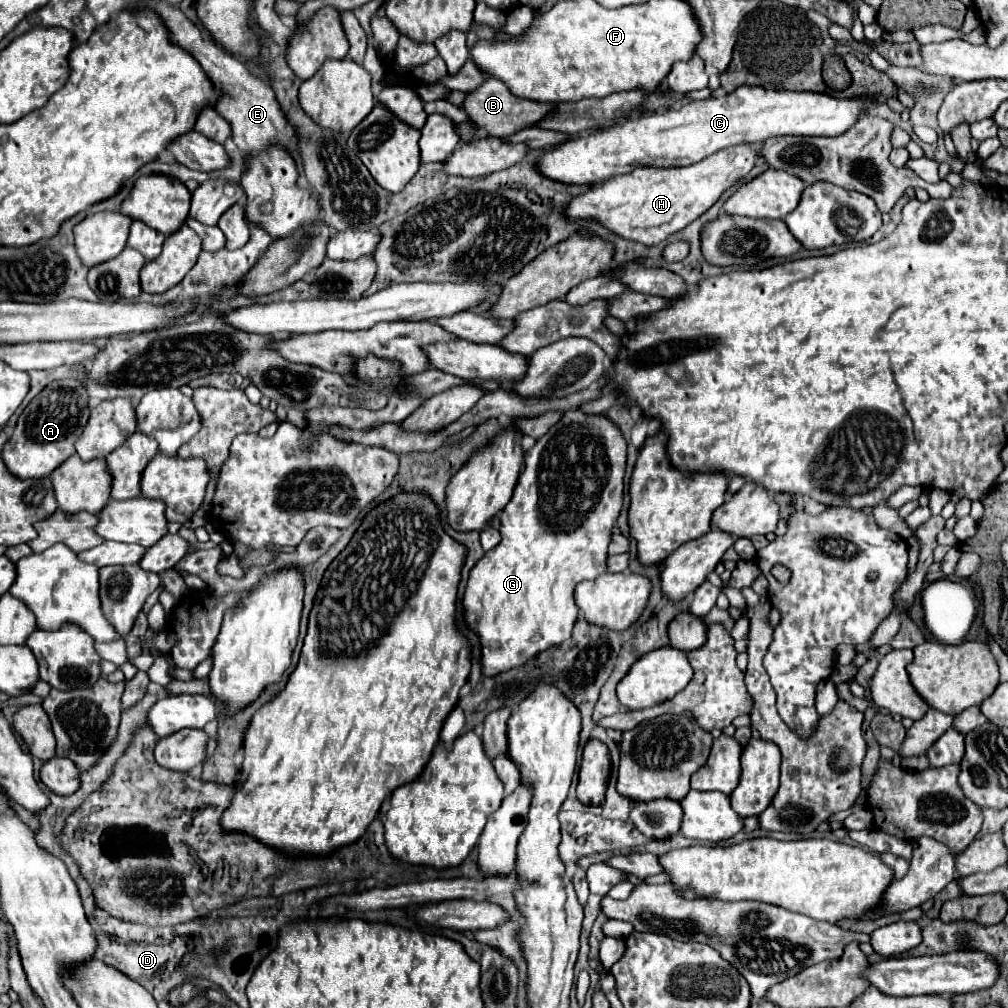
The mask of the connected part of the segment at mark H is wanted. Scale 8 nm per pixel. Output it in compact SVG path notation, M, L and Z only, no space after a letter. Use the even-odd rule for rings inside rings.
M739 143L685 167L637 167L633 173L611 177L575 197L567 207L571 219L597 219L613 233L655 245L703 215L735 181L743 179L761 157L761 145Z

